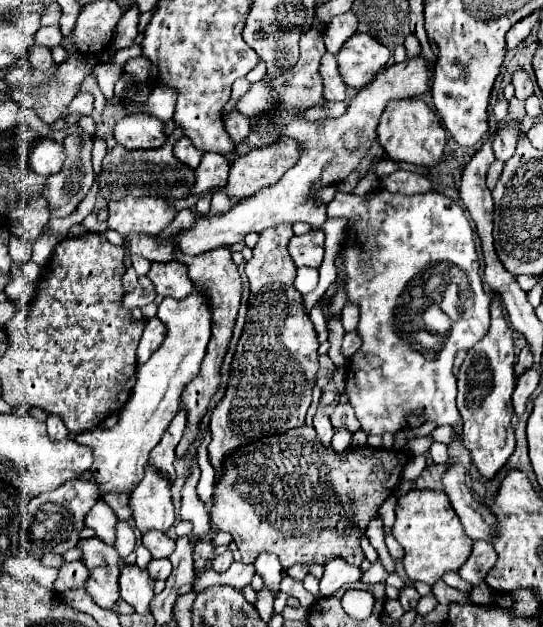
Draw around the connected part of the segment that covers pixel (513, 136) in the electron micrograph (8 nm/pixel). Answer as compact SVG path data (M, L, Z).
M511 120L499 126L499 134L495 136L495 142L493 142L493 152L497 160L507 162L515 154L517 134L519 134L519 120Z

